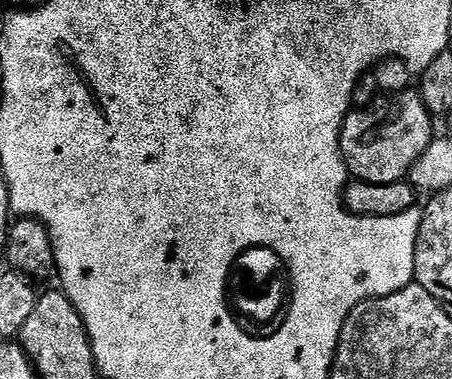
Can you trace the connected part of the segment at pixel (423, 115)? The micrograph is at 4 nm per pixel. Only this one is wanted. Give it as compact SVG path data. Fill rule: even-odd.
M415 89L404 90L401 94L384 94L370 106L349 110L340 133L340 151L349 175L370 184L405 181L418 156L430 148L434 137L432 122L434 115Z

